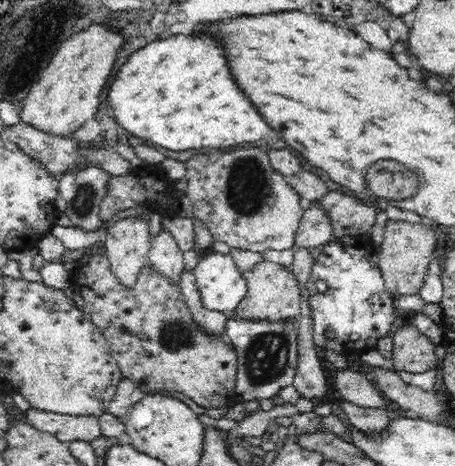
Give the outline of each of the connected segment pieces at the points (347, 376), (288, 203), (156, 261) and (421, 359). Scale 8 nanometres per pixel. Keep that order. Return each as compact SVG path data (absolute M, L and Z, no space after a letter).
M348 369L337 370L334 384L335 390L340 392L344 401L366 408L385 406L374 381L369 381L362 373L351 372Z
M246 148L244 150L234 150L232 152L215 153L206 156L206 154L200 154L200 156L192 156L185 161L185 176L184 176L184 197L188 197L189 210L192 211L192 216L195 220L200 220L204 226L214 235L214 238L218 242L222 242L234 250L244 250L244 252L270 252L270 250L286 250L292 248L294 242L294 234L298 230L302 215L304 202L298 198L298 195L290 189L290 185L287 183L287 179L272 169L270 161L268 161L267 154L264 152L264 148Z
M161 231L152 238L147 262L150 269L168 281L172 287L181 285L181 274L185 271L183 252L168 231Z
M414 326L402 327L391 333L392 366L398 374L424 374L437 369L437 356L426 336L418 333Z

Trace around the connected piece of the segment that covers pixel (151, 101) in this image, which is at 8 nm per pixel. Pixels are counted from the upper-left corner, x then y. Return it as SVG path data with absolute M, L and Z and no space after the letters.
M184 34L146 44L128 57L106 88L106 104L114 116L114 122L128 134L152 148L166 148L172 152L186 152L192 148L226 149L264 140L270 132L252 104L248 104L248 98L240 94L240 88L236 88L232 76L228 76L220 48L216 48L216 44L208 44L208 40L192 40L192 36Z

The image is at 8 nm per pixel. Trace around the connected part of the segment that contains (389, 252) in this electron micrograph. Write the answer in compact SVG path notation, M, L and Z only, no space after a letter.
M389 220L379 246L378 264L385 282L385 291L395 300L419 292L425 281L426 268L438 244L431 227L424 223Z

